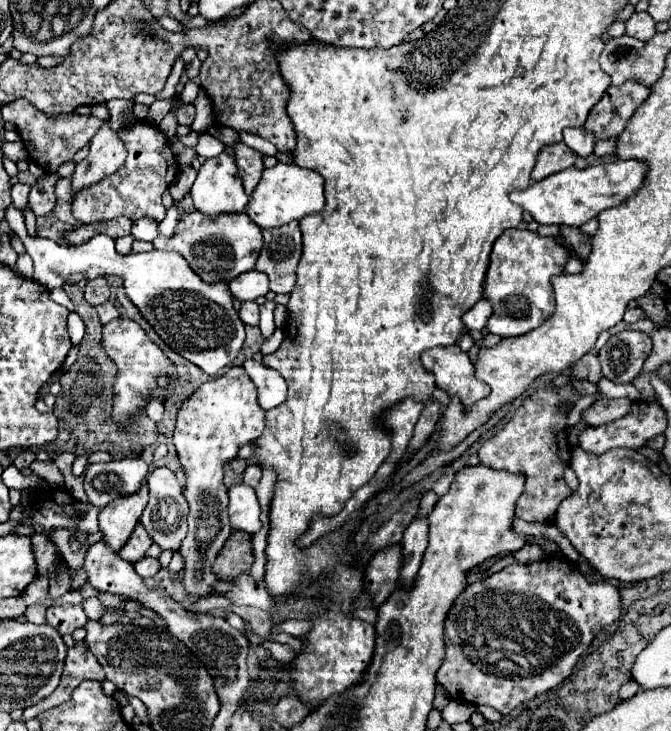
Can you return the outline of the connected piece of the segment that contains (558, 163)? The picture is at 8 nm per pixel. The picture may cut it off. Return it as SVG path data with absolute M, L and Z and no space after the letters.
M557 142L557 144L549 144L545 146L539 156L537 156L537 164L533 168L533 174L531 174L531 180L537 182L537 180L543 180L547 178L549 174L555 174L563 168L569 168L573 166L577 160L577 154L571 152L571 148L567 148L567 144L563 142Z

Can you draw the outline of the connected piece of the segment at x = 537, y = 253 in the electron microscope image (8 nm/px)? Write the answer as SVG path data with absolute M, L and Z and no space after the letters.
M517 228L503 232L493 244L491 264L485 278L485 298L493 304L493 316L487 322L489 332L509 338L541 326L555 308L551 278L565 272L569 258L571 250L553 236L539 236L537 232Z

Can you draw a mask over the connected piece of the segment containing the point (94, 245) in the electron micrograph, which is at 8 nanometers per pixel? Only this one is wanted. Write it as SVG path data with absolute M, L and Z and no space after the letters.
M13 204L7 208L5 220L21 238L27 254L31 254L35 262L35 282L45 288L53 290L107 274L121 276L131 302L141 310L143 318L155 328L163 342L177 354L205 370L209 376L219 374L237 358L245 342L245 324L233 306L229 286L223 282L203 282L195 272L191 272L191 266L187 266L187 260L179 252L151 250L139 254L119 254L115 250L115 240L103 234L97 234L79 246L65 246L45 238L29 238L23 214Z

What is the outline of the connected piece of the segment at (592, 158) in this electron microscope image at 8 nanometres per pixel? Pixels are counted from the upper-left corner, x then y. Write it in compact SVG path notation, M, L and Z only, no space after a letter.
M605 138L597 140L595 151L589 156L589 165L594 165L598 157L613 154L617 150L617 138Z

